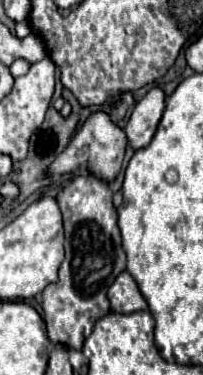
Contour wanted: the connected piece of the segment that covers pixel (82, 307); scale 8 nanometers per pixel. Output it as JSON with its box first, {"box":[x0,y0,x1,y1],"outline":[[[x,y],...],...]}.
{"box":[42,176,126,350],"outline":[[[78,176],[56,196],[64,216],[66,258],[60,266],[60,280],[46,286],[42,292],[42,310],[50,344],[62,344],[68,350],[80,350],[82,342],[90,336],[94,322],[110,312],[106,292],[114,278],[126,270],[112,190],[108,188],[106,208],[106,188],[108,184],[96,176]]]}

